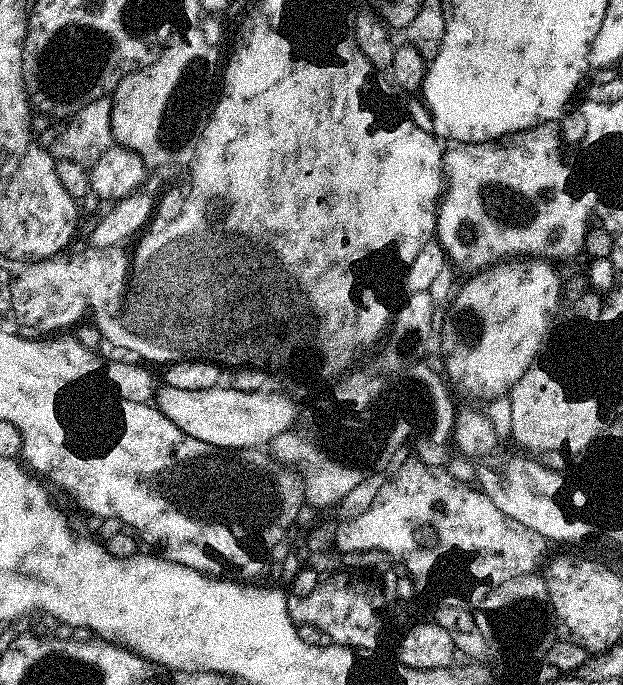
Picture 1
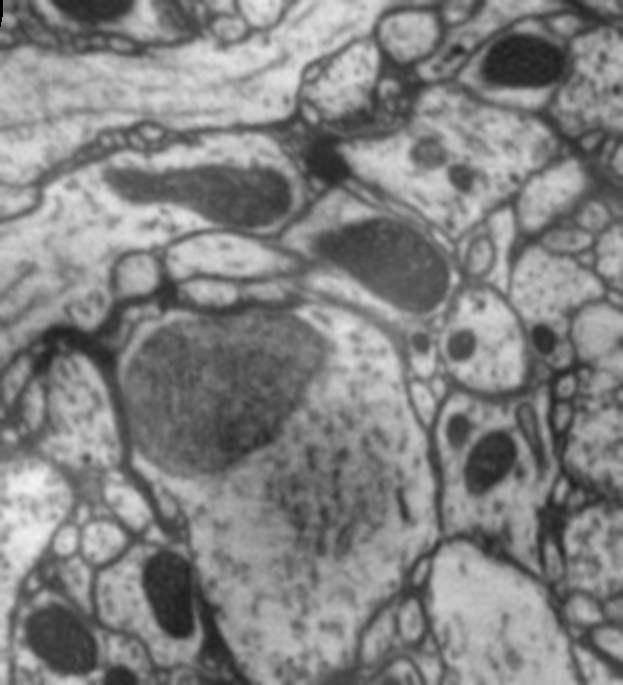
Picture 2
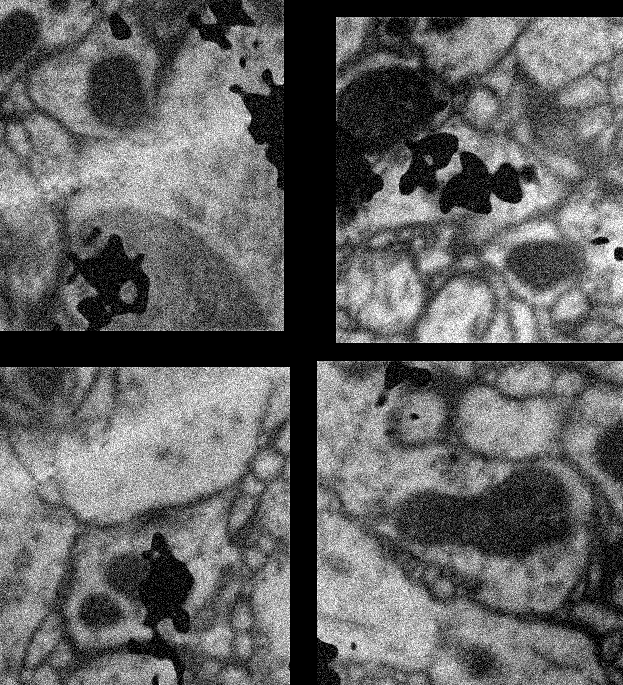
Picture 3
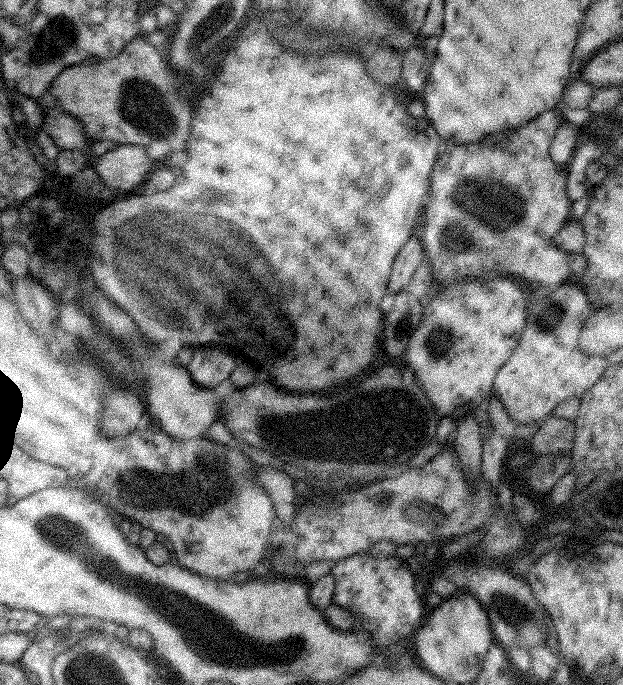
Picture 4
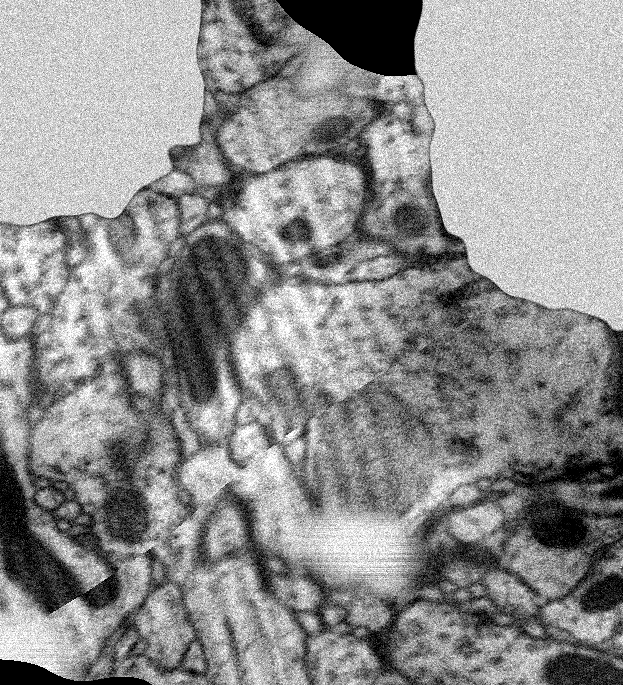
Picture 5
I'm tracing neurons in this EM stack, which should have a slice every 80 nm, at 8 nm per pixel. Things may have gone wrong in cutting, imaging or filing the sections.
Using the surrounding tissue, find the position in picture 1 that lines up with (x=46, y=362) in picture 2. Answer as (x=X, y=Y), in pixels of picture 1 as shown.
(x=18, y=318)

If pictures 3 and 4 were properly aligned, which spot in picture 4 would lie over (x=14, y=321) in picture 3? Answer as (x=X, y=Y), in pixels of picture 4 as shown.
(x=60, y=315)

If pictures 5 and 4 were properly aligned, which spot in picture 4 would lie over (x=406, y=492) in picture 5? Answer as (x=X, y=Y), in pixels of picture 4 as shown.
(x=157, y=228)

